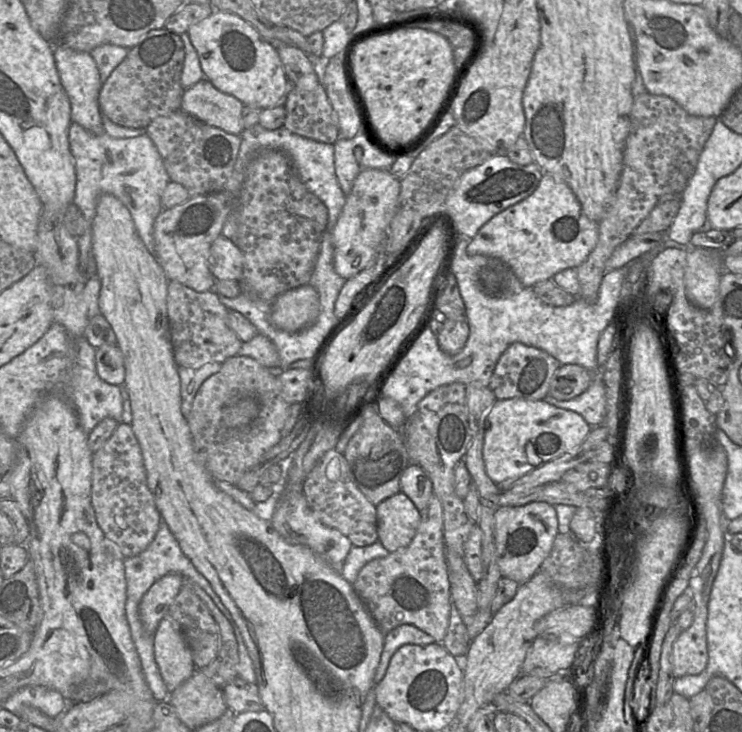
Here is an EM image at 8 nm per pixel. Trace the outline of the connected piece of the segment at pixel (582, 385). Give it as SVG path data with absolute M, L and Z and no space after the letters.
M562 364L551 379L548 395L559 401L568 401L587 390L592 374L577 364Z

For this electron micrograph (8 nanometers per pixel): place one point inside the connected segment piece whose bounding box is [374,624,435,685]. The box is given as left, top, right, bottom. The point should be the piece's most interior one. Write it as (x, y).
(405, 634)

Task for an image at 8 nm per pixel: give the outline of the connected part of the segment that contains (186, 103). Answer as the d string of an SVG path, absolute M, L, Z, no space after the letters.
M206 78L187 88L182 96L180 110L204 122L233 135L244 131L241 113L244 105L234 96L217 90Z

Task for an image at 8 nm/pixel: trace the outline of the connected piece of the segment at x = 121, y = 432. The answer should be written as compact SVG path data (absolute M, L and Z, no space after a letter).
M120 422L105 444L92 455L91 504L99 528L117 545L123 558L144 551L159 529L161 515L147 485L139 442L129 424Z

